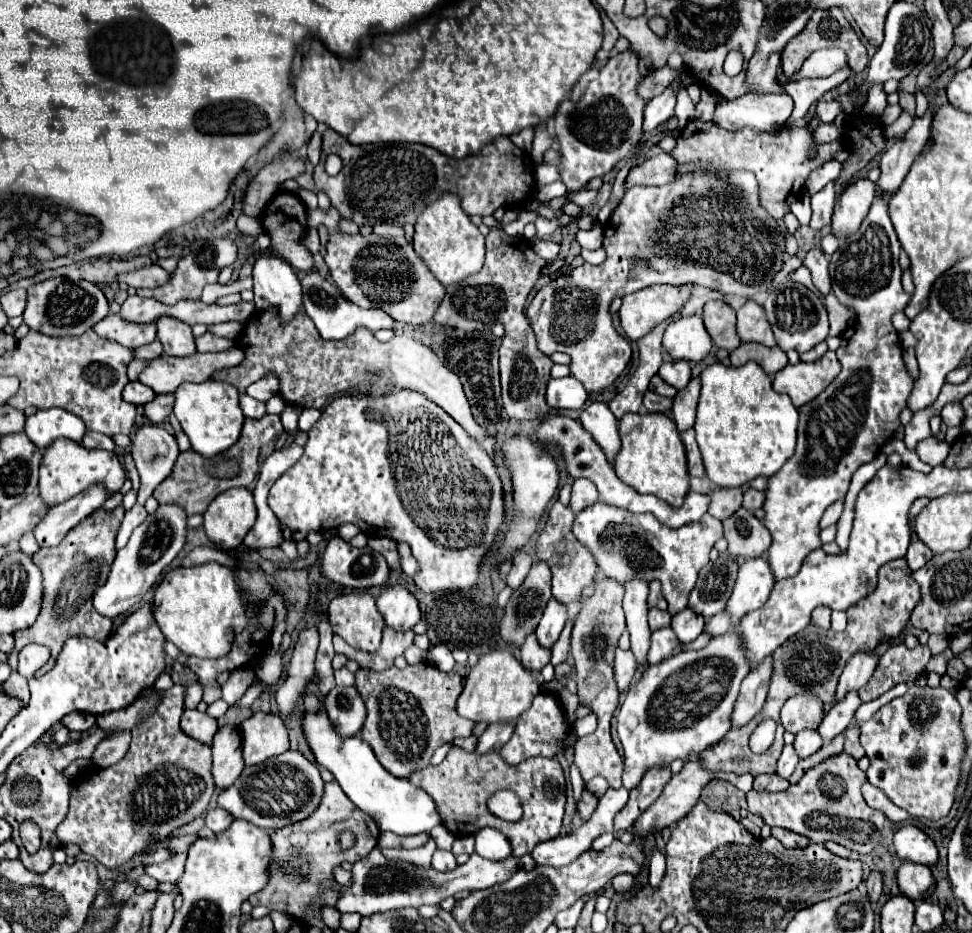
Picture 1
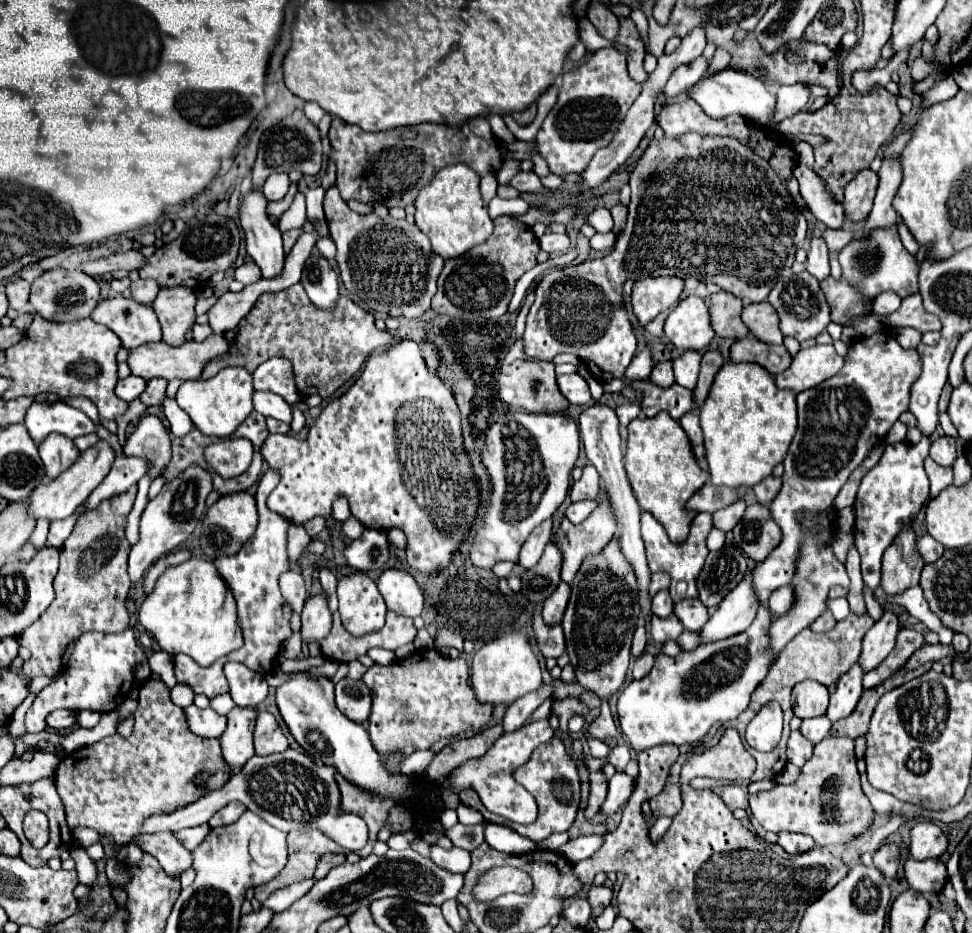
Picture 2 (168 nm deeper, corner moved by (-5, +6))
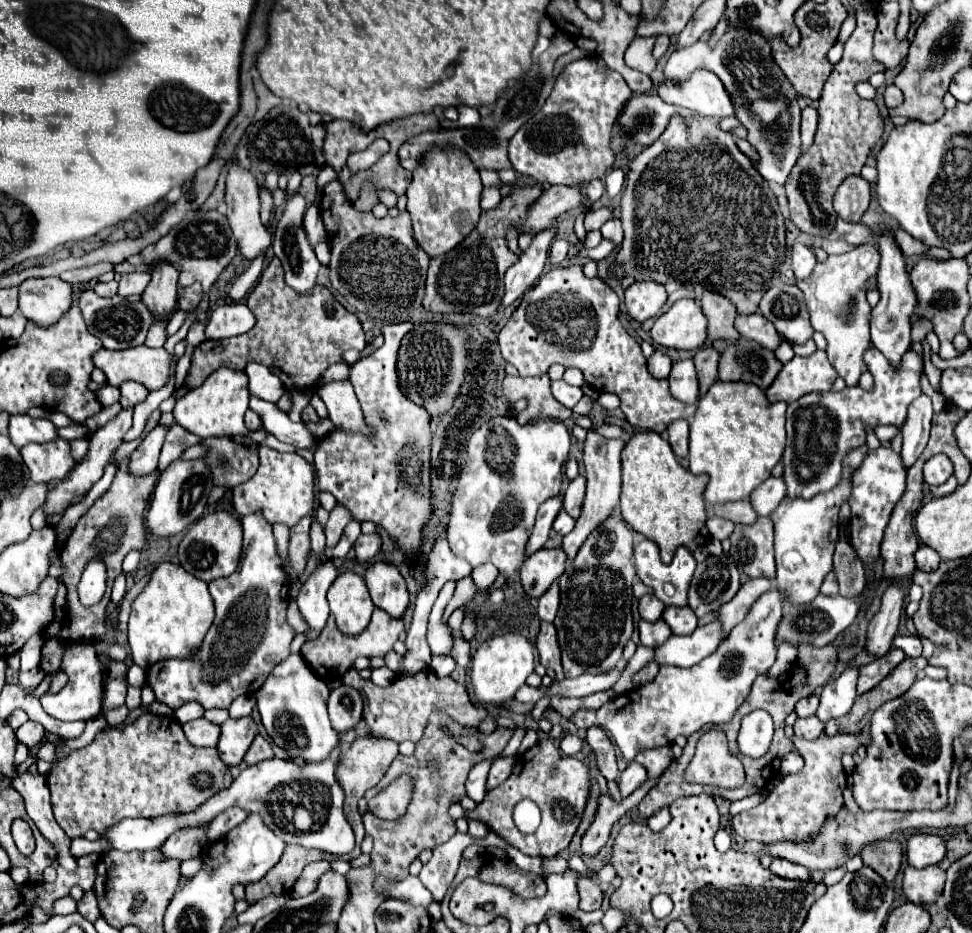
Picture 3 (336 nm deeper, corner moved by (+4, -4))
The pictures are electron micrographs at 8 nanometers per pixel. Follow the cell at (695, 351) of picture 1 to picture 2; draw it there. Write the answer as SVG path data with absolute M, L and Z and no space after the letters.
M685 297L665 319L665 335L679 349L705 349L715 337L707 305L701 297Z

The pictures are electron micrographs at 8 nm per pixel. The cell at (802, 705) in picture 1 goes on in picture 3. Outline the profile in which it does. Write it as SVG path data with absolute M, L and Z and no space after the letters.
M810 695L810 697L804 697L796 703L794 713L798 717L812 717L812 715L816 715L816 709L818 709L818 697Z

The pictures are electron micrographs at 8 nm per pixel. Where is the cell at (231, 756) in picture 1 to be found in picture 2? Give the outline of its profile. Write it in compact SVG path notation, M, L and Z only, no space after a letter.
M235 707L227 715L229 725L225 733L221 735L221 747L223 747L223 759L233 767L243 767L253 755L253 729L257 721L255 709L241 709Z

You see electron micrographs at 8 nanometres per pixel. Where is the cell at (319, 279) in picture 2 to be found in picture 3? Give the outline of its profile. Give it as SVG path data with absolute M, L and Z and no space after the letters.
M298 193L286 201L286 209L282 213L282 219L276 225L274 239L272 239L272 249L274 249L276 257L282 261L282 267L286 273L286 285L292 287L300 295L308 295L312 291L312 287L316 287L318 269L320 269L320 261L316 259L314 249L308 245L308 239L306 239L304 229L302 229L302 215L306 211L304 205L306 205L304 197Z

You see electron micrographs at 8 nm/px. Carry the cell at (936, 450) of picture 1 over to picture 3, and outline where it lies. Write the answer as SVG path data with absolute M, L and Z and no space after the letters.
M934 455L924 463L924 481L928 485L940 485L952 475L952 461L946 455Z

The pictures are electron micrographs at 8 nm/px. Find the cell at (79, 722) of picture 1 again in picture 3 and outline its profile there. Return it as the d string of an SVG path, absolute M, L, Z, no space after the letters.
M28 721L24 723L18 731L16 731L16 739L28 747L34 747L34 745L40 745L42 739L44 739L46 731L40 723L34 723L34 721Z

